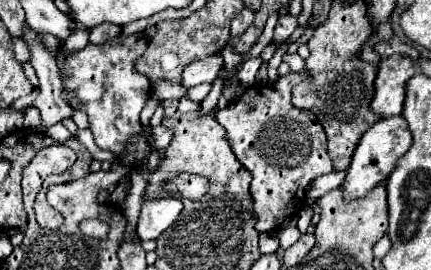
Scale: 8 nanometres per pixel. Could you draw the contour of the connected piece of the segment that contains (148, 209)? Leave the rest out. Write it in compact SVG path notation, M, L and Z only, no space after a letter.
M150 198L144 200L138 218L138 236L142 240L156 240L180 214L182 202L178 198Z

